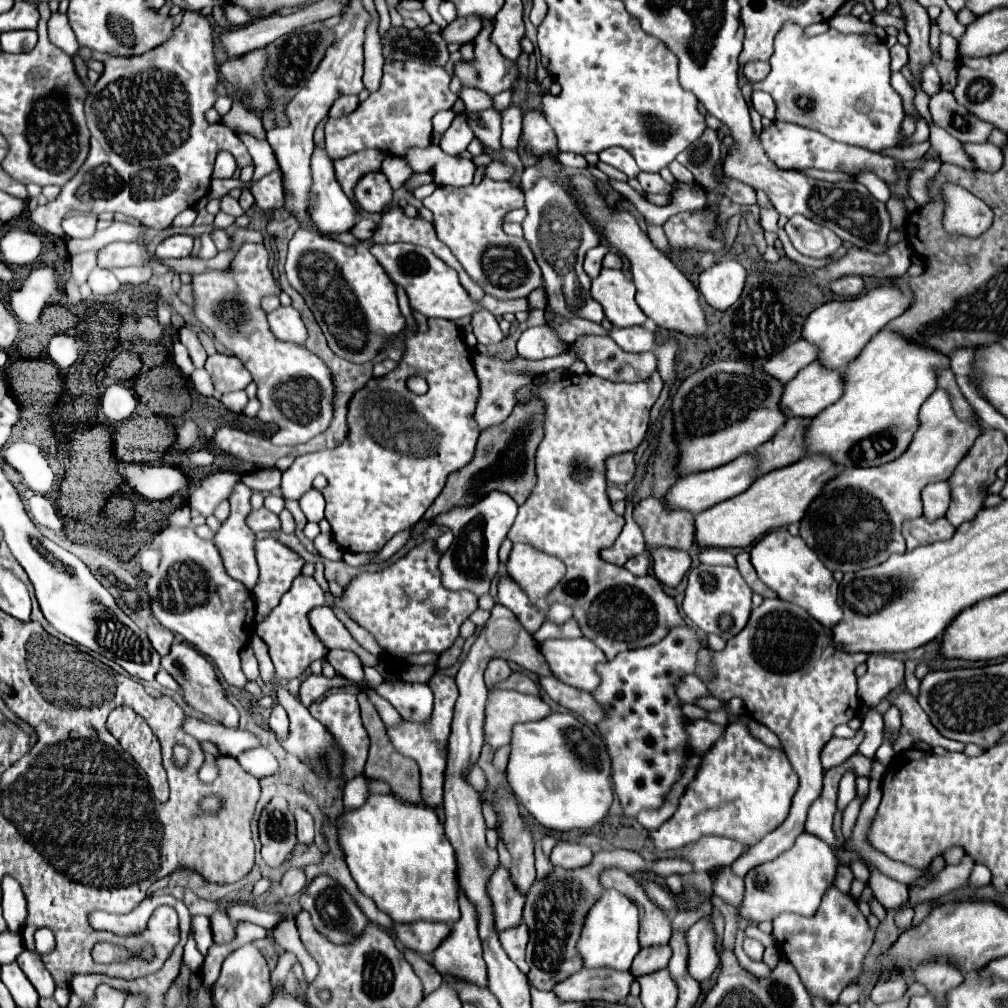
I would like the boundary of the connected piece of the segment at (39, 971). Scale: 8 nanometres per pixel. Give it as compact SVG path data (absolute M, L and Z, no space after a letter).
M22 952L18 956L18 966L24 970L24 974L32 982L32 986L36 988L40 998L52 998L52 994L54 994L54 980L52 980L52 974L42 964L40 954Z

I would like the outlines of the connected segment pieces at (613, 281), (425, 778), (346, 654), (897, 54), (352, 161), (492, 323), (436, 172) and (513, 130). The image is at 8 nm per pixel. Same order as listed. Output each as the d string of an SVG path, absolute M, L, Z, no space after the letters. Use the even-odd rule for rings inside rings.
M602 268L602 272L592 278L590 294L604 308L604 316L618 328L640 326L648 320L634 300L636 288L632 280L628 280L622 270Z
M430 678L428 686L434 692L434 712L432 712L430 722L420 726L420 724L404 720L400 726L390 726L388 734L390 734L390 740L392 740L394 748L400 754L410 756L418 762L420 774L422 774L424 804L438 806L438 804L442 804L442 784L444 784L444 770L446 770L444 748L446 748L448 736L450 736L450 722L452 722L454 704L456 704L456 698L458 698L458 688L456 688L454 678Z
M334 650L328 652L328 662L334 666L334 670L354 682L364 682L363 664L360 658L350 650Z
M896 42L896 44L890 48L890 58L892 58L892 62L890 62L892 72L898 72L898 70L902 70L902 66L908 62L908 50L906 50L902 44Z
M362 150L362 152L356 152L348 158L336 160L336 164L334 164L336 166L336 178L342 184L342 188L346 190L346 194L350 196L350 200L354 200L352 190L354 190L356 182L360 180L360 176L380 170L382 158L384 158L384 154L378 150Z
M478 310L472 316L472 328L477 341L486 346L500 344L506 338L498 326L497 319L488 310Z
M440 146L412 148L408 150L405 159L414 173L432 172L438 186L468 186L476 172L472 160L448 156Z
M510 106L502 110L500 116L502 116L502 146L516 148L519 146L522 130L522 110L516 106Z

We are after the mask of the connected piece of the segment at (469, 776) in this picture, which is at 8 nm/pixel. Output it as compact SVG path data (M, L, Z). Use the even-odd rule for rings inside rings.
M474 764L468 772L466 772L466 782L476 788L478 792L482 792L486 788L486 778L484 778L484 772Z

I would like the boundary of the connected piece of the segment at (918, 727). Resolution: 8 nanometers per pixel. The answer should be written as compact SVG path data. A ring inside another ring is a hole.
M900 692L898 696L890 698L890 704L900 710L902 720L899 737L893 745L895 753L911 749L912 744L920 740L926 742L930 748L944 748L948 752L960 752L964 748L962 742L942 738L938 730L934 730L926 712L920 708L912 694Z

